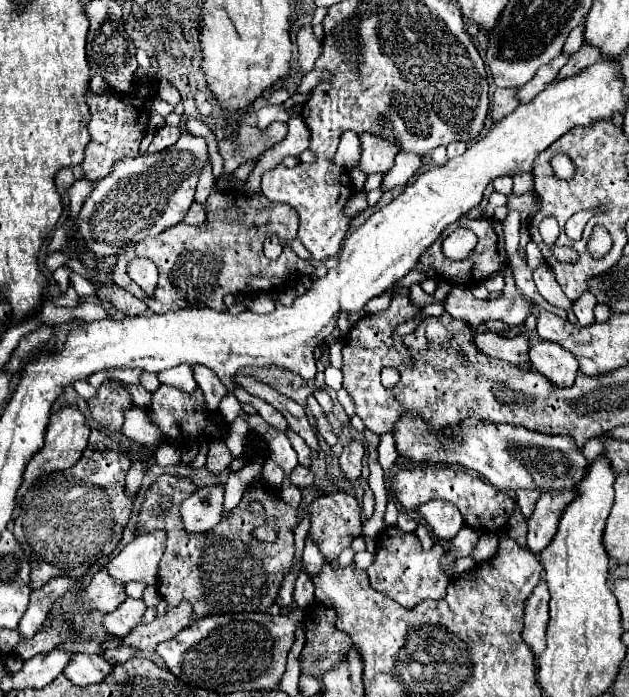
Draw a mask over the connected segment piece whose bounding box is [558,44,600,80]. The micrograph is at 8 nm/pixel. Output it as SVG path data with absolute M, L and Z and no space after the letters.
M582 44L582 48L580 48L576 54L572 54L570 60L566 62L566 66L562 68L562 72L558 74L558 80L562 80L562 78L570 78L570 76L576 76L576 74L580 74L582 70L586 70L588 66L596 64L598 60L600 60L598 50L590 50L590 46Z

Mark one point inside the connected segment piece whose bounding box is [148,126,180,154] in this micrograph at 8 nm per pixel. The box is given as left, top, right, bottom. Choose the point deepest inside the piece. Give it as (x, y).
(167, 136)

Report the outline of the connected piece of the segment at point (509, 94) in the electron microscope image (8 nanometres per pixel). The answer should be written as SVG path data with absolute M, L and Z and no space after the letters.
M496 90L494 98L492 98L492 106L490 106L490 116L492 122L500 122L502 118L506 118L508 114L512 114L518 106L518 100L514 98L516 90Z

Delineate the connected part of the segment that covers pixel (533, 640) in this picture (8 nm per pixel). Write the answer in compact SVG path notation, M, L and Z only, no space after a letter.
M540 580L540 584L534 588L532 596L526 600L524 632L522 632L522 638L532 648L536 658L546 648L544 636L546 636L546 622L548 622L548 602L550 602L548 584L546 584L546 580Z

